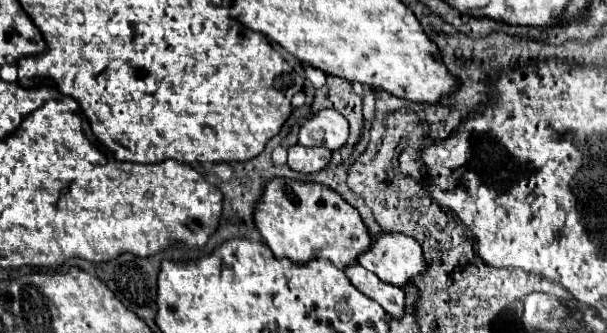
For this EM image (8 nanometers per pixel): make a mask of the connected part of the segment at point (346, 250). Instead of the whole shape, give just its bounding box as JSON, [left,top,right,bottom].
[254,178,370,270]

